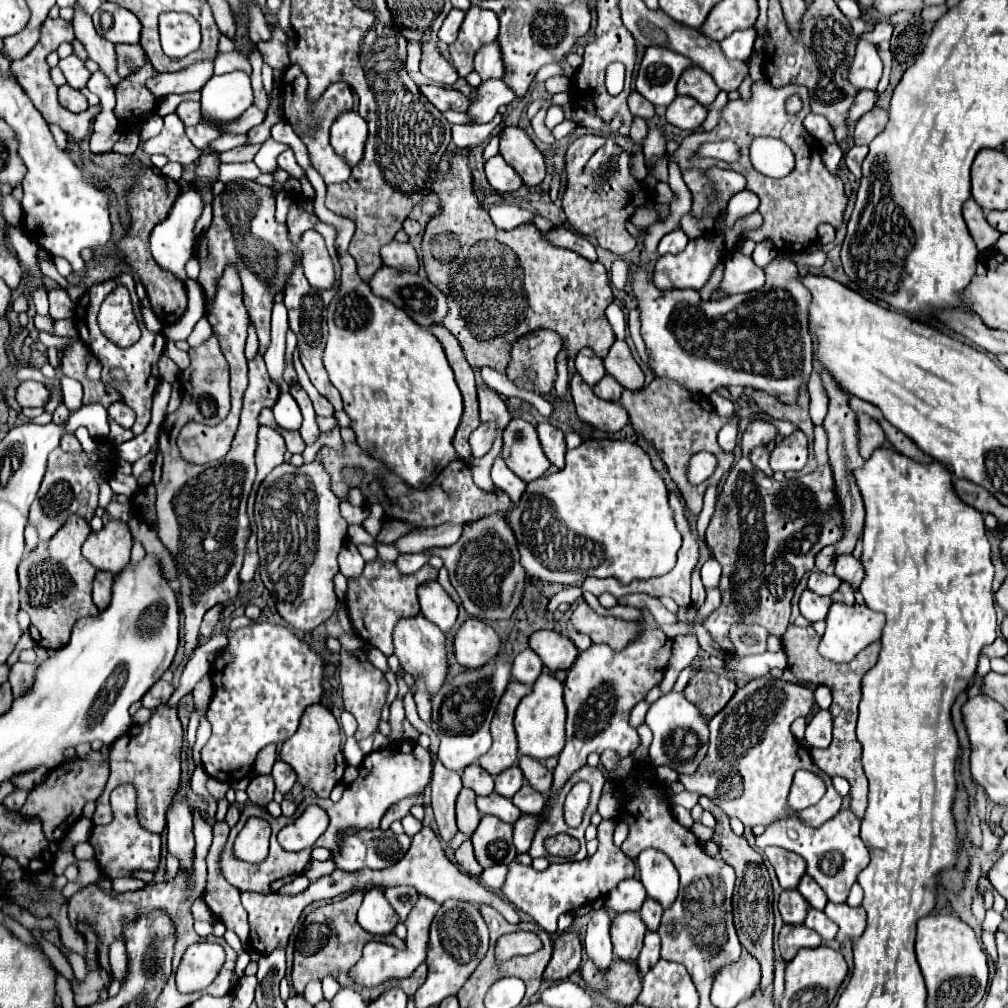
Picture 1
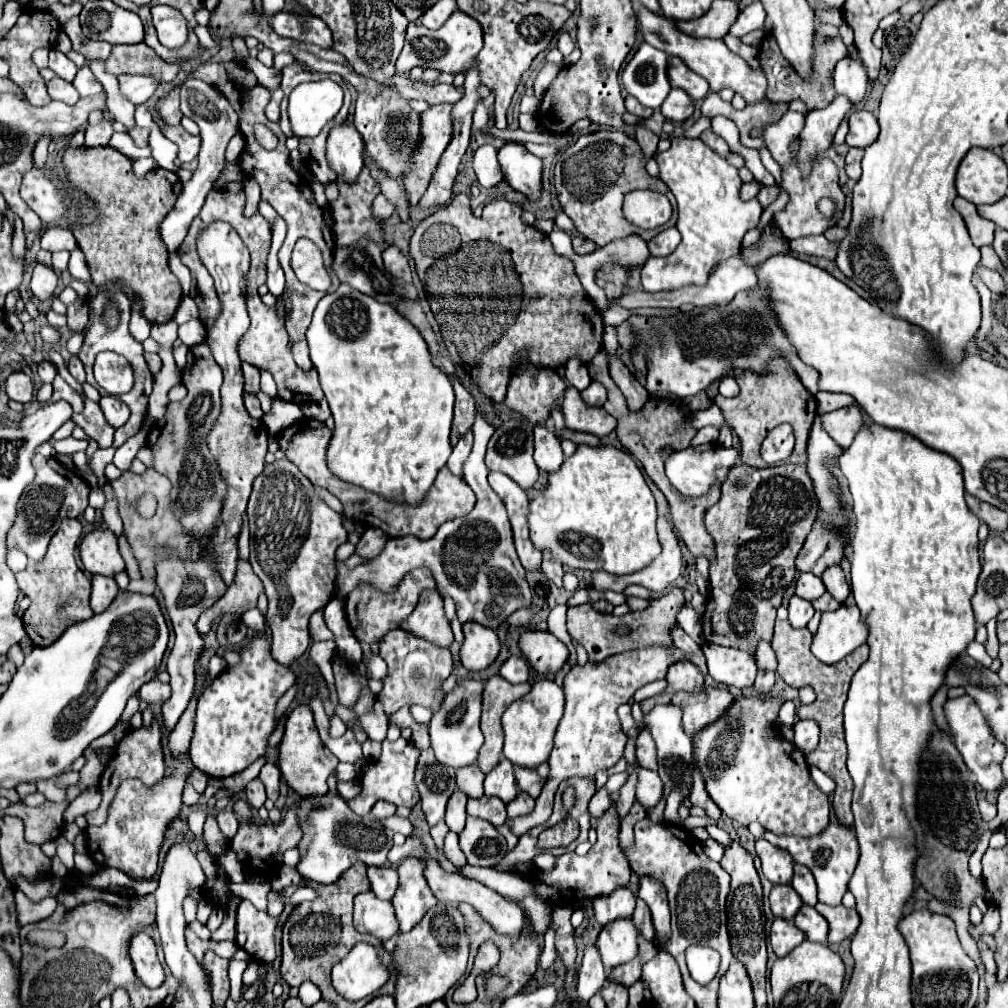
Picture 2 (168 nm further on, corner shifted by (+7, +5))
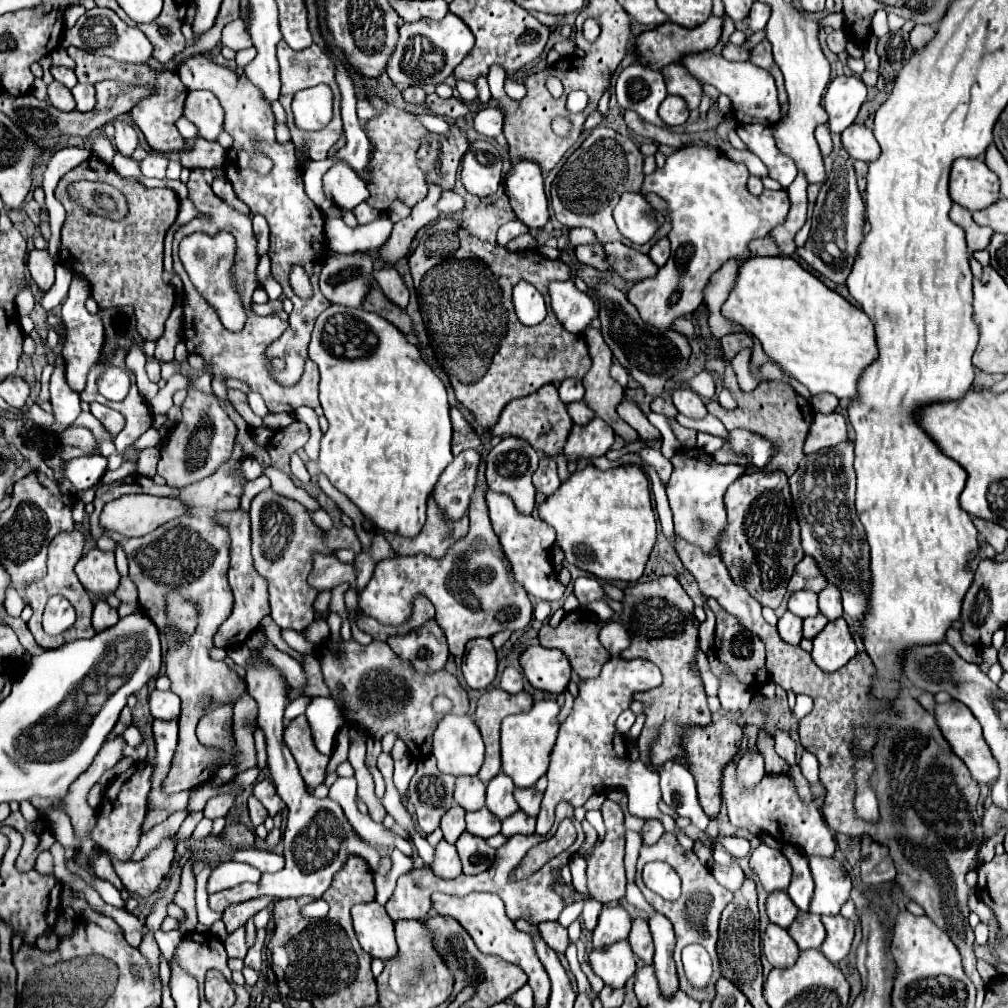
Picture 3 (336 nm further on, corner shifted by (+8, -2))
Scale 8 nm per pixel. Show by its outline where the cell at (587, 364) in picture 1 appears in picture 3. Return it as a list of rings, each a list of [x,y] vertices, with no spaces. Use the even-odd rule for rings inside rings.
[[[566,380],[566,382],[562,382],[562,384],[560,384],[558,394],[560,394],[560,400],[562,400],[564,404],[580,402],[580,400],[584,398],[584,386],[582,386],[582,382]]]

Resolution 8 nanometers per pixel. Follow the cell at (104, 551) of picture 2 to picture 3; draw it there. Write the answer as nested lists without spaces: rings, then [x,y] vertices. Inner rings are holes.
[[[98,548],[90,550],[80,558],[80,562],[74,568],[80,584],[96,594],[96,596],[106,596],[118,588],[120,574],[116,570],[114,554],[106,554]]]

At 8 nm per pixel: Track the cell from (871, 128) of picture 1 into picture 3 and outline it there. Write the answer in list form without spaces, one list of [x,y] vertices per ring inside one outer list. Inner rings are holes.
[[[854,124],[846,132],[842,132],[842,146],[852,160],[862,160],[870,164],[874,162],[874,158],[880,156],[880,146],[872,130],[866,126]]]

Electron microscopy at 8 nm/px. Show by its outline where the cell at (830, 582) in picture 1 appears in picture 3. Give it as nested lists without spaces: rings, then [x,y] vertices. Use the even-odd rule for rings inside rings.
[[[808,590],[794,592],[788,600],[788,610],[802,620],[808,616],[816,616],[818,614],[818,596],[810,594]]]

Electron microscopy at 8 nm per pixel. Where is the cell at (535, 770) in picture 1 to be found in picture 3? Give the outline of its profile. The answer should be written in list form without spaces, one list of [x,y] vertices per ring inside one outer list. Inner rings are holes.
[[[518,788],[518,790],[514,792],[514,798],[516,798],[516,802],[518,802],[520,810],[522,810],[522,812],[526,812],[528,816],[536,816],[536,814],[540,812],[542,794],[540,794],[540,792],[536,792],[534,788],[526,788],[526,790]]]

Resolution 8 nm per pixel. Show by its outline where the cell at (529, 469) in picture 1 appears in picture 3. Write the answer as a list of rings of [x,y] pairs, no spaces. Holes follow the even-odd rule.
[[[502,438],[486,456],[488,488],[510,496],[520,514],[532,514],[536,498],[536,490],[532,486],[532,474],[538,468],[538,460],[540,460],[538,452],[532,446],[526,446],[526,442],[520,442],[520,438]]]

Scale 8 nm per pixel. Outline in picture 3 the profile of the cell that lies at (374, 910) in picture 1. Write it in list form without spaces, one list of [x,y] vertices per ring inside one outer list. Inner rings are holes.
[[[378,902],[358,904],[352,908],[352,920],[362,950],[372,958],[380,958],[386,962],[398,954],[394,922],[386,914],[384,906],[380,906]]]

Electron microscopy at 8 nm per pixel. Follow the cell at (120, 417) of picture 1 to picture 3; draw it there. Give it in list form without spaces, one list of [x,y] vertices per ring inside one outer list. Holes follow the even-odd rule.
[[[92,402],[90,404],[90,410],[92,414],[104,424],[104,428],[110,432],[110,434],[118,434],[122,428],[124,428],[124,418],[122,414],[118,414],[116,410],[108,408],[108,406],[102,406],[98,402]]]

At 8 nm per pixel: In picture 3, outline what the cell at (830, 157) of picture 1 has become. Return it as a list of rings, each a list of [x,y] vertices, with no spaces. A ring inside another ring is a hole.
[[[838,76],[828,84],[824,110],[828,112],[830,132],[842,134],[856,118],[866,100],[866,84],[856,76]]]

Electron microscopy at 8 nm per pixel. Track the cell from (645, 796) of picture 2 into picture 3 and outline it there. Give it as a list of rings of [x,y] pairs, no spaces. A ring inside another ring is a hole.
[[[620,656],[610,658],[604,666],[598,678],[584,680],[578,688],[578,696],[574,700],[574,710],[566,718],[566,722],[560,726],[556,746],[552,750],[550,768],[548,768],[548,788],[544,792],[542,810],[538,814],[536,834],[544,836],[552,824],[554,824],[554,810],[558,802],[570,802],[572,806],[584,806],[584,802],[598,792],[604,792],[606,788],[623,788],[628,796],[628,811],[634,816],[640,816],[644,820],[656,818],[664,824],[664,830],[674,832],[678,836],[678,842],[686,852],[692,852],[694,840],[684,836],[676,824],[674,818],[660,812],[660,776],[652,770],[646,770],[642,762],[632,762],[628,758],[628,748],[624,736],[620,736],[614,728],[616,718],[620,712],[624,712],[632,696],[636,692],[646,692],[662,684],[662,674],[658,666],[654,666],[650,660],[624,660]]]

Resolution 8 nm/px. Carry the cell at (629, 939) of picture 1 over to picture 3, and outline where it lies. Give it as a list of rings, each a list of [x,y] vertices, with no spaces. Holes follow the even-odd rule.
[[[616,942],[606,950],[592,950],[588,962],[592,972],[612,988],[624,988],[636,970],[634,954],[628,942]]]

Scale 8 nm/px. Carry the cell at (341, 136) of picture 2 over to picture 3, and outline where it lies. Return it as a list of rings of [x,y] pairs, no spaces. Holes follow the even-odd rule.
[[[336,162],[322,178],[324,184],[324,194],[326,198],[342,208],[342,210],[354,210],[360,202],[368,198],[366,182],[346,166],[346,162]]]

